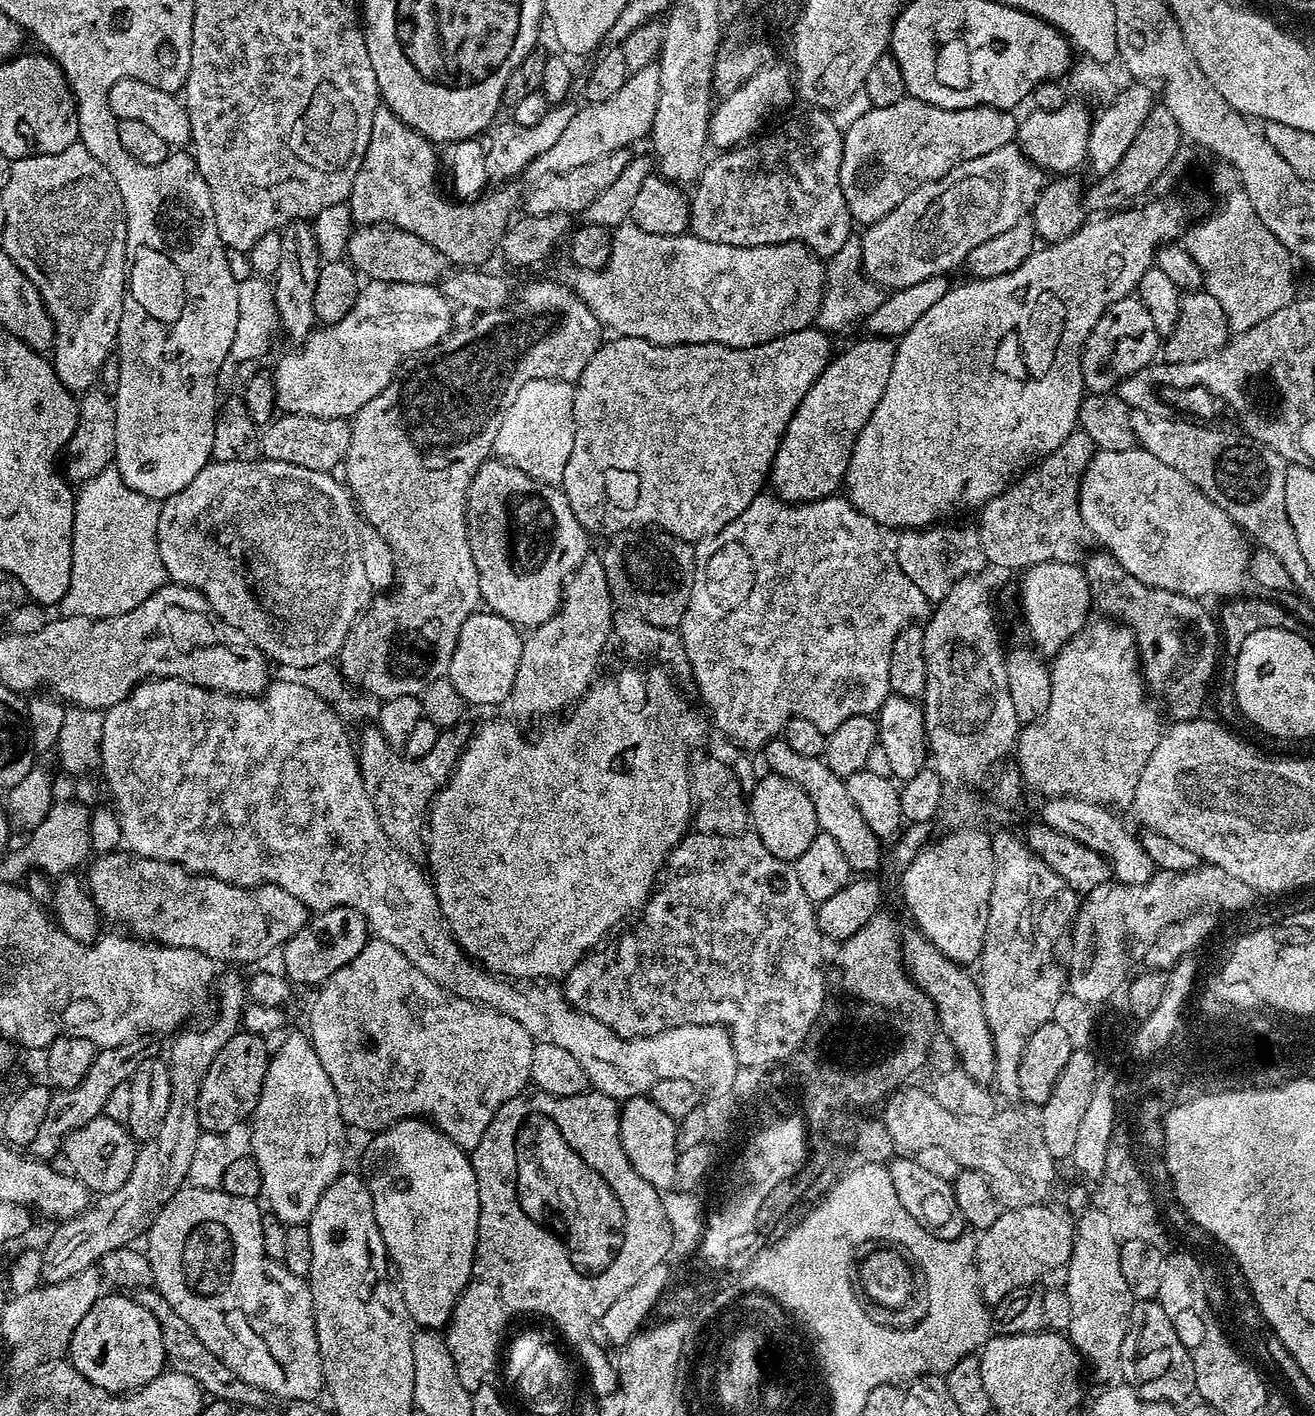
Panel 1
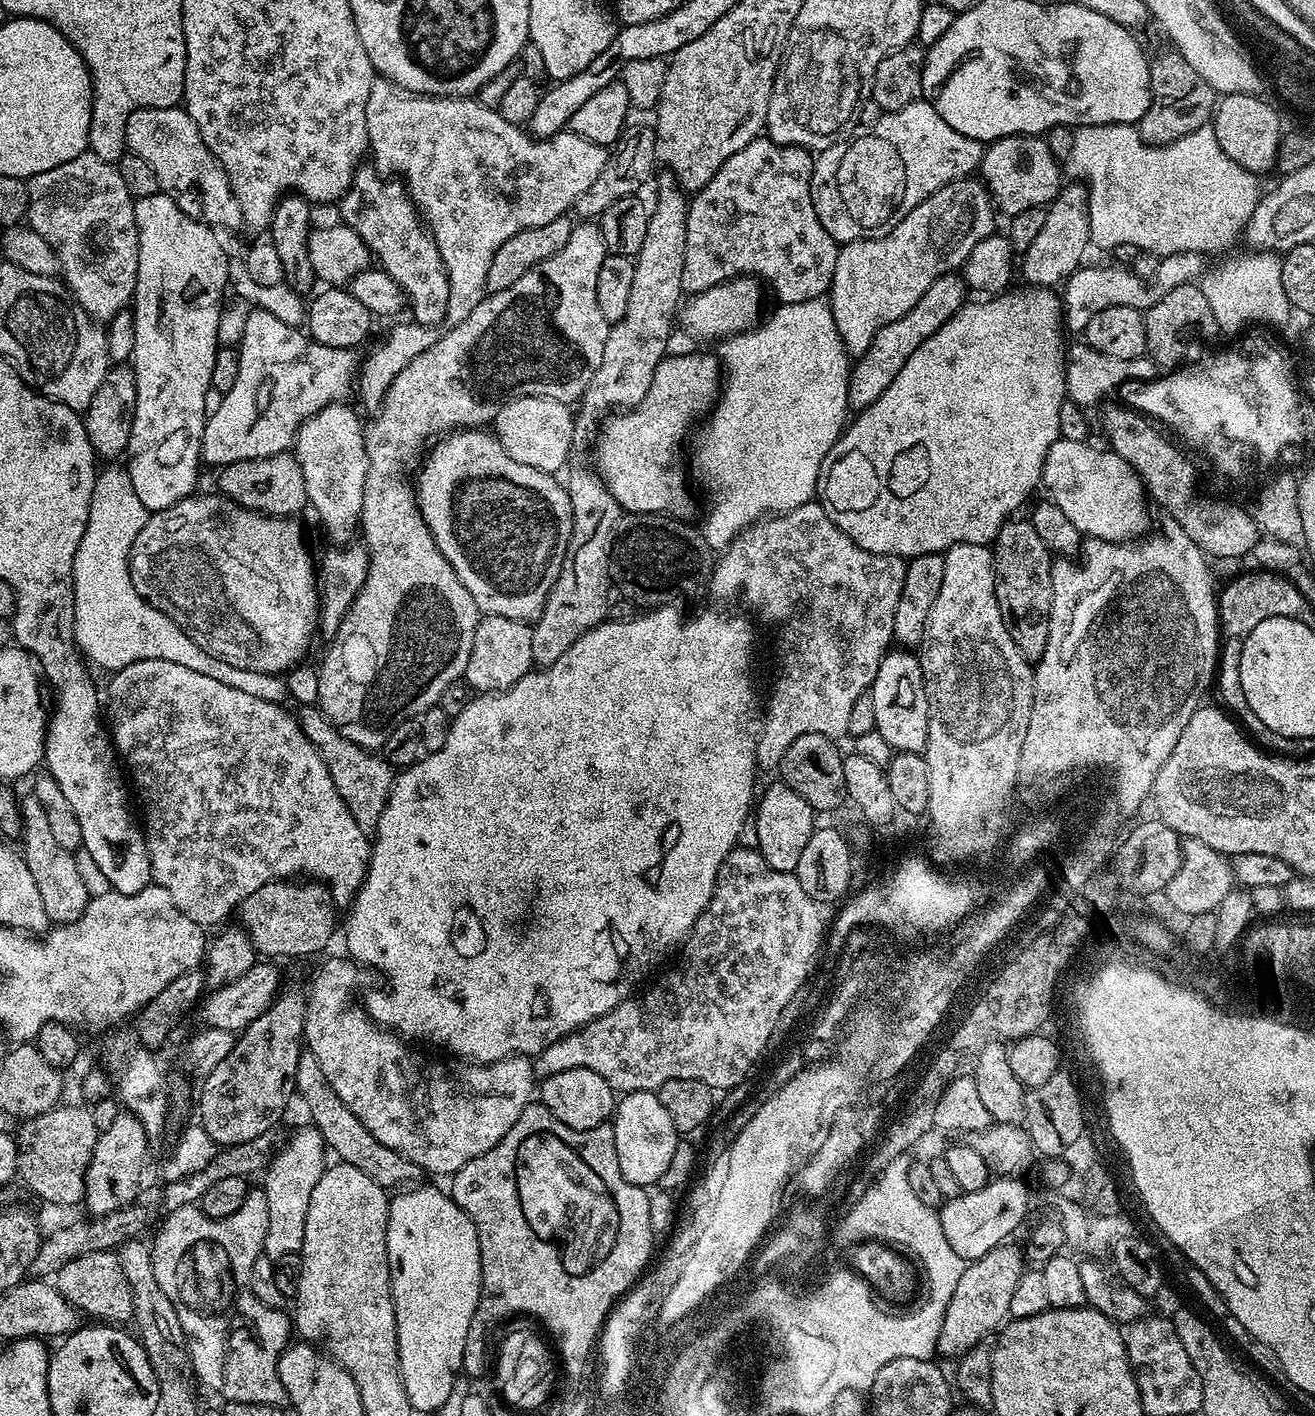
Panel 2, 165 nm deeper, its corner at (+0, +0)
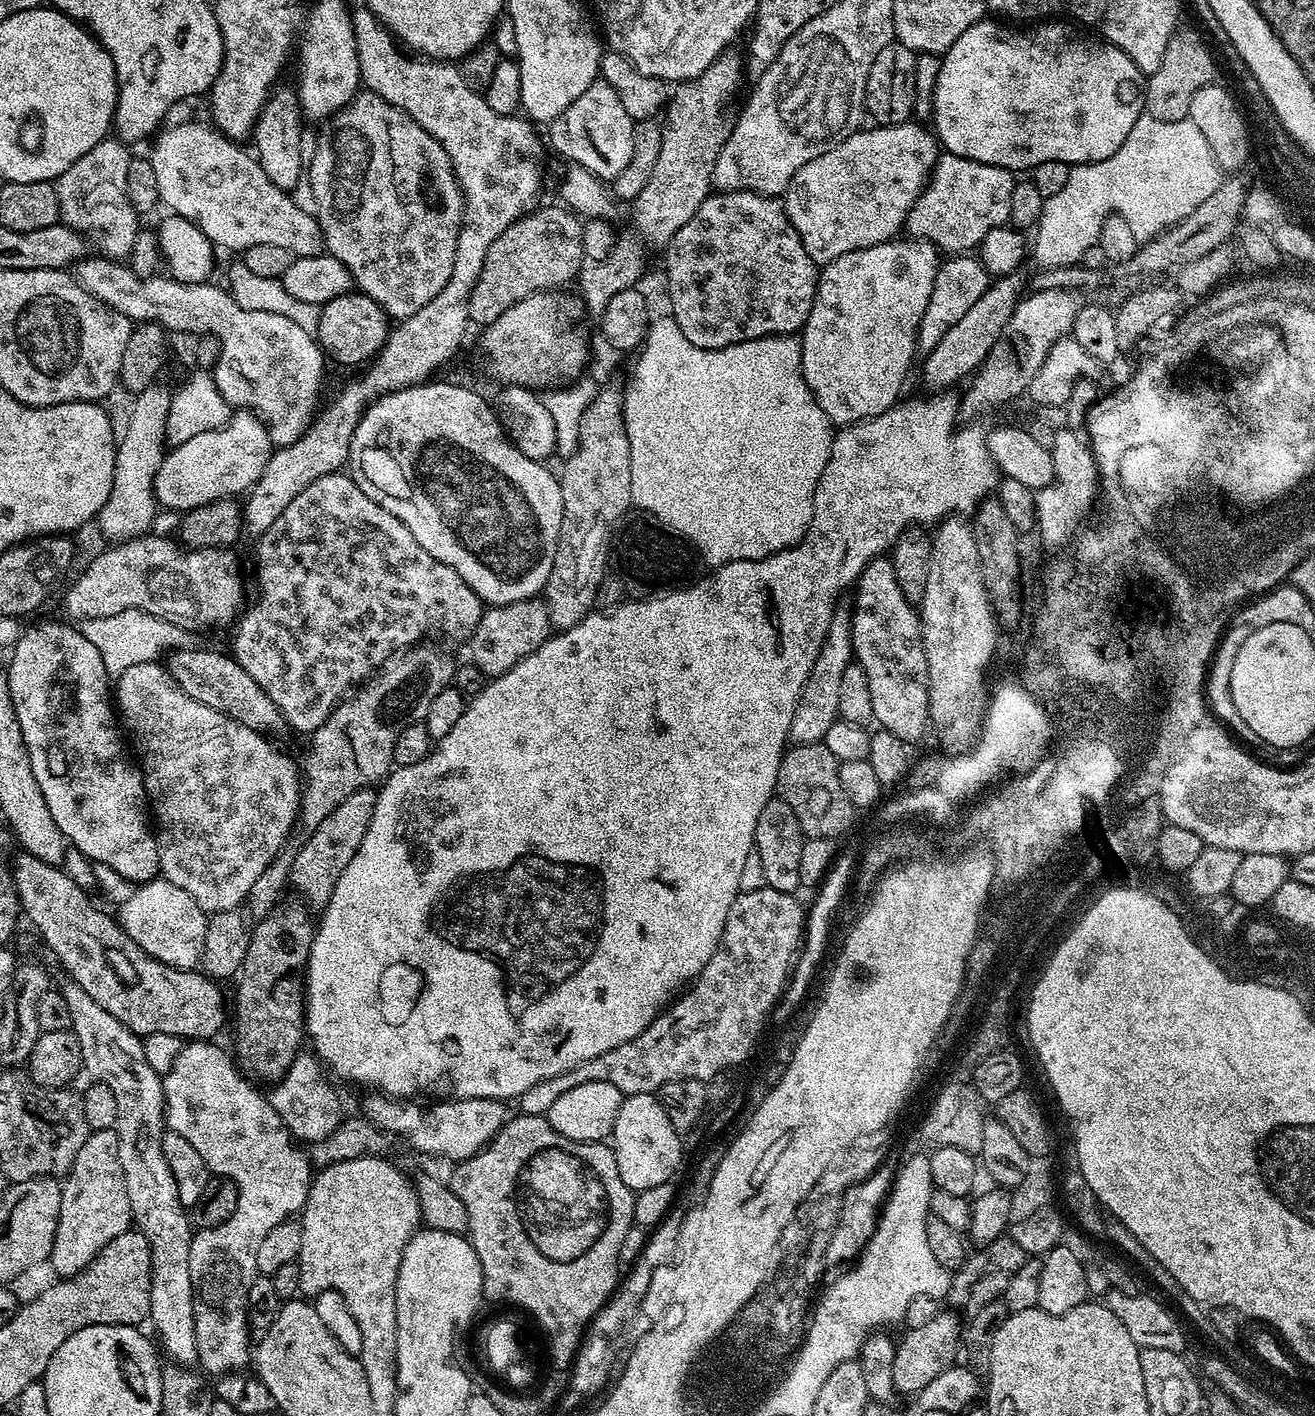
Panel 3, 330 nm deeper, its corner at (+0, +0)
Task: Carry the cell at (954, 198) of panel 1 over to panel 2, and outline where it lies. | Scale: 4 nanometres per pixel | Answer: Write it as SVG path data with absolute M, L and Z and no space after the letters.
M965 178L930 194L890 234L843 245L834 266L830 303L849 353L856 358L862 355L882 326L898 322L934 281L947 272L956 272L974 246L993 235L996 216L998 212L987 187L979 179Z

